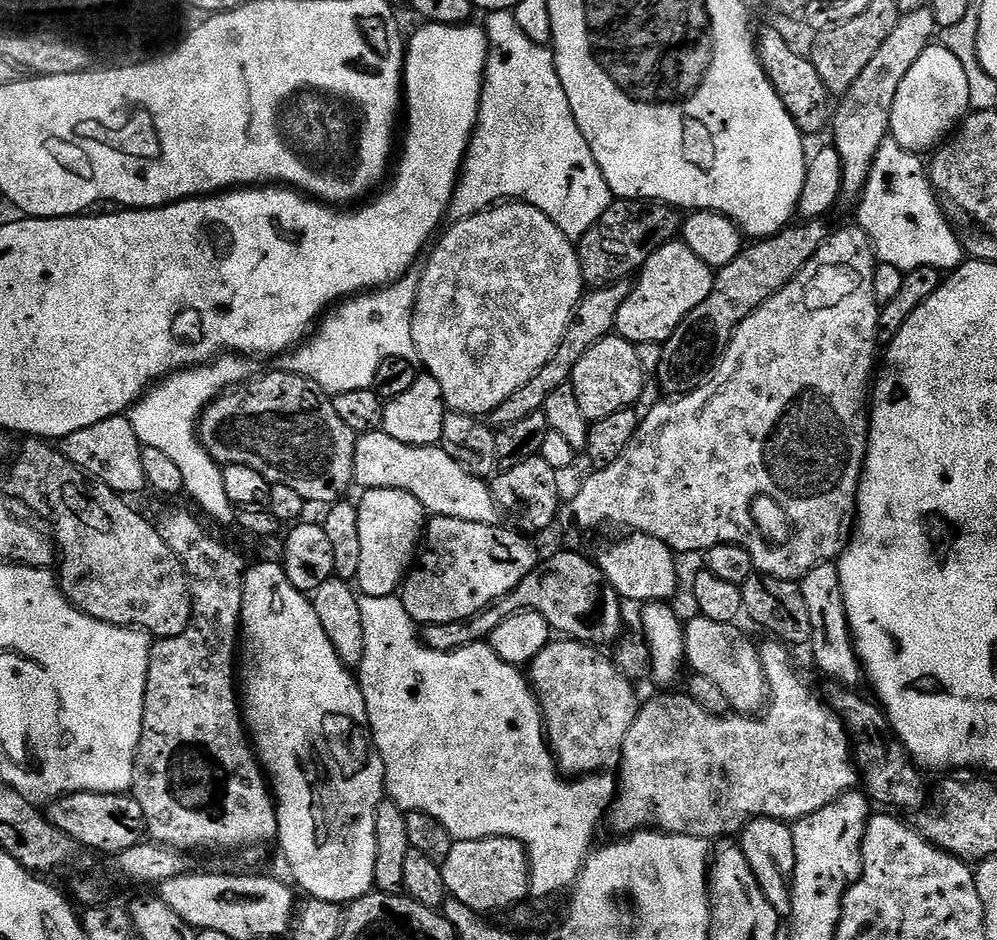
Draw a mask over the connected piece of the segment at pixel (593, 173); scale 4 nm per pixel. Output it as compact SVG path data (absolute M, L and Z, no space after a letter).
M511 11L489 12L486 19L482 27L488 36L488 61L480 95L480 113L472 145L464 155L464 167L456 182L447 219L452 222L465 220L501 202L523 202L542 210L569 240L579 241L612 204L614 197L610 186L606 186L606 178L602 178L602 170L598 170L598 162L594 162L594 154L590 154L590 146L586 146L578 122L574 122L574 110L570 98L566 98L566 90L562 90L551 47L532 42Z

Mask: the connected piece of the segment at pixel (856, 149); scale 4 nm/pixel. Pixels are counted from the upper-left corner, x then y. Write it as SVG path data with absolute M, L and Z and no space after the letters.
M925 6L903 13L894 30L890 30L890 38L886 38L886 42L878 46L878 54L874 54L866 70L862 70L858 82L854 82L854 86L839 97L830 125L830 136L836 139L833 141L840 159L840 181L845 201L855 201L864 191L874 158L890 136L891 110L898 86L918 58L933 43L932 35L937 35L937 32L931 7Z

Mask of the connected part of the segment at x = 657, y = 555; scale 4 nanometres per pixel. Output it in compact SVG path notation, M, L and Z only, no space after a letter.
M633 532L623 538L625 540L602 549L598 557L602 574L606 574L610 586L614 586L621 601L633 600L637 606L671 601L671 596L680 584L680 576L676 573L677 557L672 549L666 547L658 538L644 536L641 532Z

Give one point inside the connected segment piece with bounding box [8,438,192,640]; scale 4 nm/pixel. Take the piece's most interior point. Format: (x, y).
(114, 565)

